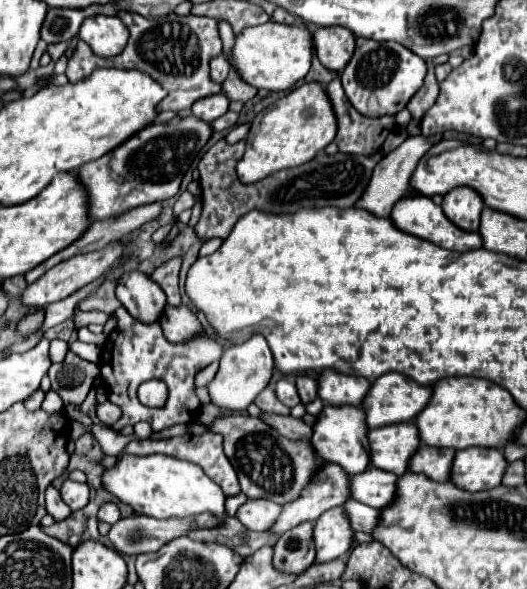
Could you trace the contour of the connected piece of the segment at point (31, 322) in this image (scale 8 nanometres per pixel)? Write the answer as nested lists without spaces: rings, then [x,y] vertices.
[[[43,308],[37,310],[37,312],[27,314],[27,316],[21,320],[21,324],[19,324],[19,332],[23,334],[23,338],[27,338],[31,332],[37,332],[37,330],[41,328],[41,324],[43,324],[43,318],[45,318],[45,310],[43,310]]]

